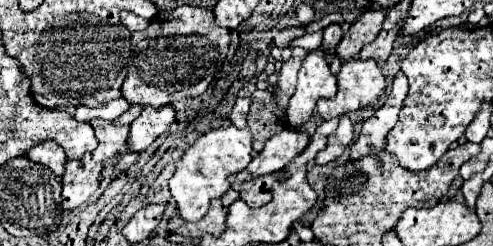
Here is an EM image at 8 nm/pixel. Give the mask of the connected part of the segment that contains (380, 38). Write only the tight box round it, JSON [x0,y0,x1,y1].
[360,26,400,66]

